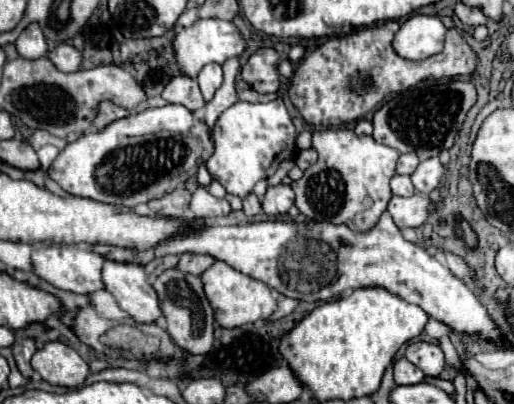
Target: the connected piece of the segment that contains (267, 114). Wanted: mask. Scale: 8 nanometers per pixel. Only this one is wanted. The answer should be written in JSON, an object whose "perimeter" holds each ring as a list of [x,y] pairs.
{"perimeter":[[[281,99],[271,103],[235,103],[217,119],[213,137],[215,153],[205,165],[211,177],[217,179],[227,189],[227,193],[233,193],[241,199],[253,191],[253,185],[259,179],[271,177],[283,159],[293,159],[297,153],[297,131]]]}

